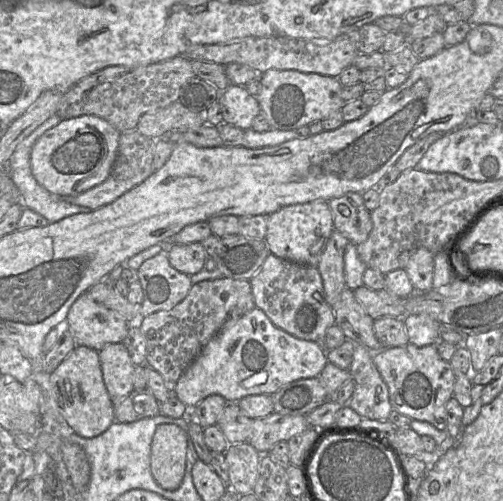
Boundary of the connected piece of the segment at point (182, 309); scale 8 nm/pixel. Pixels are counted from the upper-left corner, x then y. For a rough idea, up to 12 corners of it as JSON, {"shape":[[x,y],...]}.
{"shape":[[250,280],[193,284],[142,318],[146,366],[175,394],[228,313],[255,308]]}

